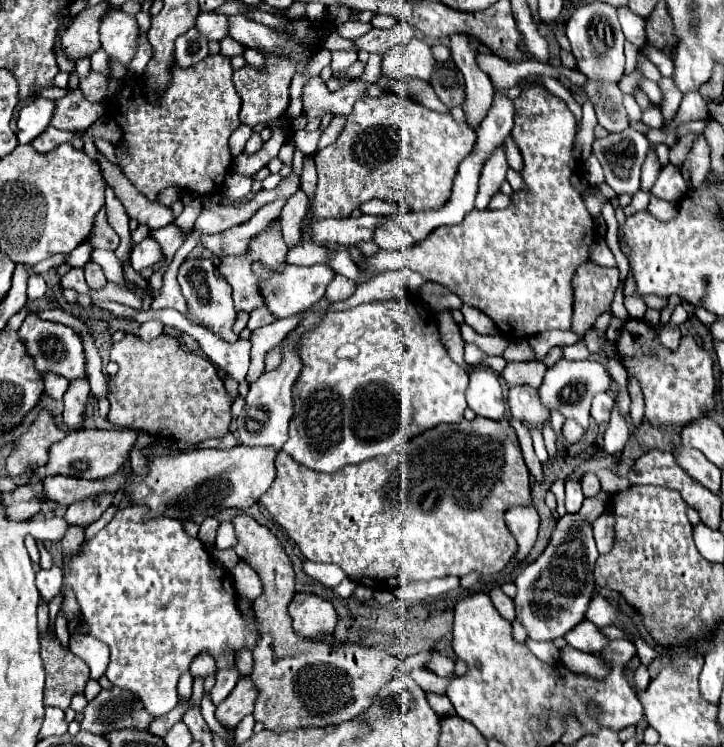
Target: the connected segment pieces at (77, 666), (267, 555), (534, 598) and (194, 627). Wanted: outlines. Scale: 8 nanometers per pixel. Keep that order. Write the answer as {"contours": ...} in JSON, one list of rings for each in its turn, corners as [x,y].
{"contours":[[[[52,625],[40,637],[40,653],[46,669],[44,705],[68,709],[72,697],[82,693],[90,679],[88,665],[58,641]]],[[[238,515],[234,521],[238,545],[238,557],[248,563],[262,581],[262,595],[254,601],[256,615],[260,617],[260,645],[252,651],[254,657],[254,671],[252,681],[260,689],[254,719],[262,721],[268,731],[292,731],[300,727],[328,727],[336,723],[344,723],[354,719],[358,713],[366,711],[372,705],[372,695],[392,679],[392,671],[396,669],[396,657],[384,653],[384,649],[368,649],[360,645],[346,645],[346,649],[332,649],[332,645],[320,645],[320,641],[306,641],[298,637],[292,628],[292,621],[288,615],[288,605],[294,597],[294,571],[288,555],[284,553],[280,541],[262,525],[258,525],[248,515]]],[[[566,513],[560,517],[544,553],[522,573],[518,573],[514,581],[518,587],[518,595],[514,599],[516,615],[526,627],[530,639],[554,641],[584,621],[584,609],[588,609],[588,601],[594,595],[596,559],[598,551],[592,537],[592,523],[580,521],[576,513]]],[[[140,505],[116,511],[112,521],[94,539],[80,547],[80,553],[72,563],[62,565],[62,571],[64,583],[76,593],[90,635],[110,647],[106,677],[112,685],[132,691],[150,715],[160,717],[178,705],[178,677],[190,667],[196,655],[208,651],[212,657],[218,657],[226,649],[232,649],[234,653],[242,647],[254,649],[258,633],[256,615],[252,613],[244,617],[238,611],[230,575],[212,561],[206,547],[198,539],[188,537],[182,523],[176,519],[158,517],[144,521],[146,511],[148,509]]]]}

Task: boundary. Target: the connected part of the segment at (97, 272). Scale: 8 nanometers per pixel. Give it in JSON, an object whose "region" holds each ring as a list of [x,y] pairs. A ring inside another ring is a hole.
{"region":[[[88,263],[84,267],[84,273],[86,273],[86,281],[88,281],[90,289],[102,289],[106,285],[106,277],[104,277],[104,271],[100,265]]]}

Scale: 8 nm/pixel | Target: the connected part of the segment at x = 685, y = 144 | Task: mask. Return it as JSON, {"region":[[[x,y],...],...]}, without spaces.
{"region":[[[686,133],[686,135],[680,137],[678,143],[670,149],[670,163],[672,163],[674,167],[682,167],[686,155],[690,153],[690,147],[692,147],[694,139],[696,139],[696,133]]]}

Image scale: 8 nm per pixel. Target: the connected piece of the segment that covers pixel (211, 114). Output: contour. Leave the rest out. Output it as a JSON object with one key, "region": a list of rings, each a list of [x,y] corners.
{"region":[[[208,55],[196,65],[188,69],[180,69],[172,63],[172,85],[164,89],[164,97],[160,97],[160,105],[152,105],[152,101],[144,101],[144,93],[140,93],[140,81],[126,81],[116,97],[106,99],[106,113],[118,123],[122,129],[122,137],[116,145],[116,159],[122,173],[136,185],[140,193],[144,193],[150,201],[156,201],[158,195],[166,187],[180,187],[200,197],[212,197],[222,191],[224,177],[232,171],[232,155],[228,137],[234,129],[240,127],[240,97],[232,83],[232,65],[230,57],[224,55]]]}

